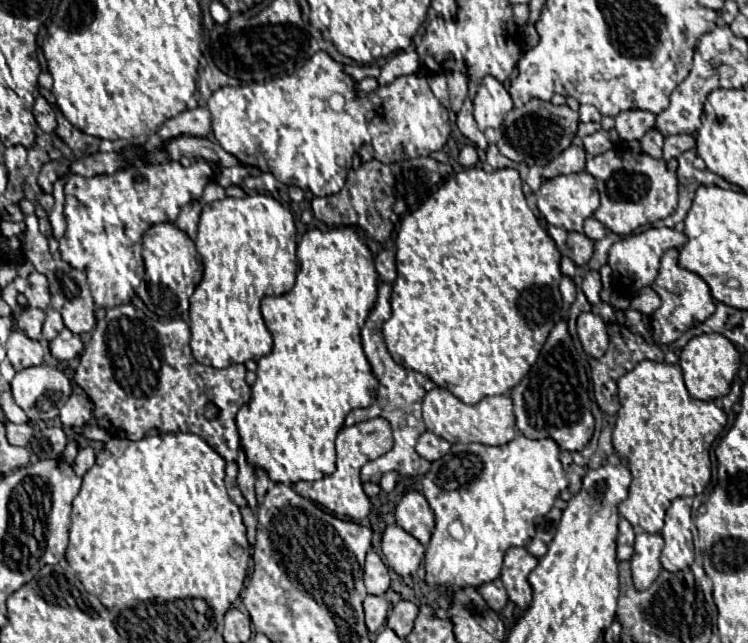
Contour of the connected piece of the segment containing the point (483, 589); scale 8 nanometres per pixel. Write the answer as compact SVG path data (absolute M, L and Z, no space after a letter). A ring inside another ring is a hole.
M495 579L495 581L487 583L487 585L481 585L481 587L479 587L479 593L483 595L483 599L487 601L487 605L489 605L495 613L501 613L501 611L505 609L507 601L509 601L507 591L505 591L501 579Z

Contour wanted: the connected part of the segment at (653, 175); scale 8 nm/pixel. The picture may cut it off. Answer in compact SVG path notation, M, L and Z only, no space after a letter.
M611 149L607 153L587 157L587 173L597 179L601 207L595 217L617 235L631 235L643 225L653 225L677 209L679 181L677 173L667 169L665 159L653 159L647 153L633 153L631 149Z

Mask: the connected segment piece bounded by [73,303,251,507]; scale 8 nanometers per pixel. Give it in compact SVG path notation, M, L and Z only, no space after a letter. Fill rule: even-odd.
M117 305L113 309L107 309L107 315L103 321L97 323L97 327L91 333L91 341L85 345L83 353L79 357L79 367L75 369L73 380L93 401L93 413L97 419L97 425L105 429L111 437L125 437L131 441L143 439L143 435L149 429L157 429L161 433L195 433L203 437L225 461L225 481L229 497L239 505L247 505L239 485L237 485L237 455L239 455L239 434L236 426L236 414L251 395L251 389L245 383L245 365L229 365L225 369L205 367L197 363L191 355L189 345L191 332L189 325L183 319L173 321L153 321L149 319L141 309L135 305ZM207 403L213 403L221 413L215 419L205 417Z

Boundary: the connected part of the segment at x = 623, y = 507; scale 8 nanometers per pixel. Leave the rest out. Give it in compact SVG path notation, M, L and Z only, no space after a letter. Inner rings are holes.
M641 361L633 371L625 373L617 381L621 409L617 413L617 423L613 429L613 447L619 457L629 461L633 483L629 487L629 497L619 505L619 513L635 527L647 533L659 533L663 529L663 517L667 507L677 497L701 495L711 479L709 451L713 441L725 429L725 413L713 401L693 399L683 383L683 371L675 365Z

